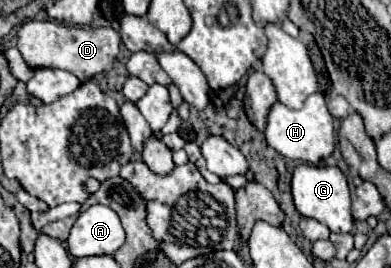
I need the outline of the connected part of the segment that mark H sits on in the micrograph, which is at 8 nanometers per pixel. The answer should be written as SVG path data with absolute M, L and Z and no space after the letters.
M321 93L309 95L305 105L299 111L285 107L283 103L275 103L269 111L265 137L267 137L267 143L287 159L305 161L311 165L317 165L319 161L327 159L335 149L335 127L323 95Z

